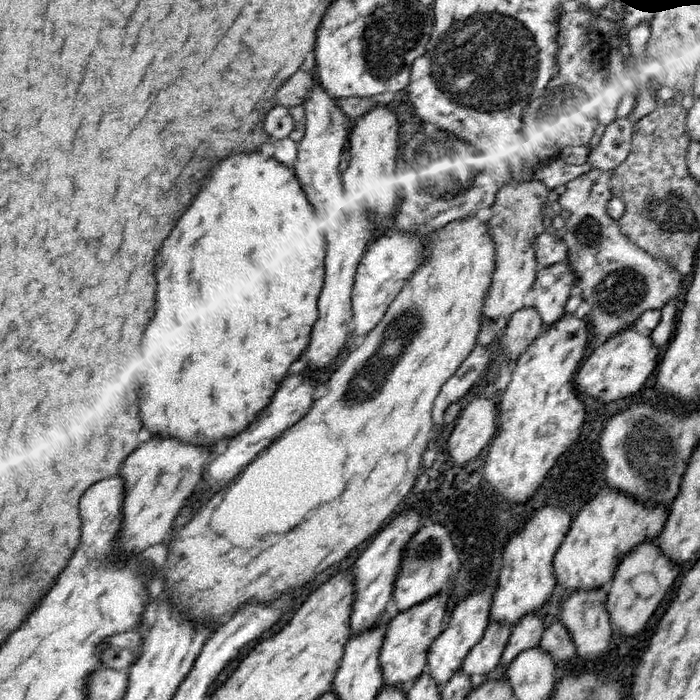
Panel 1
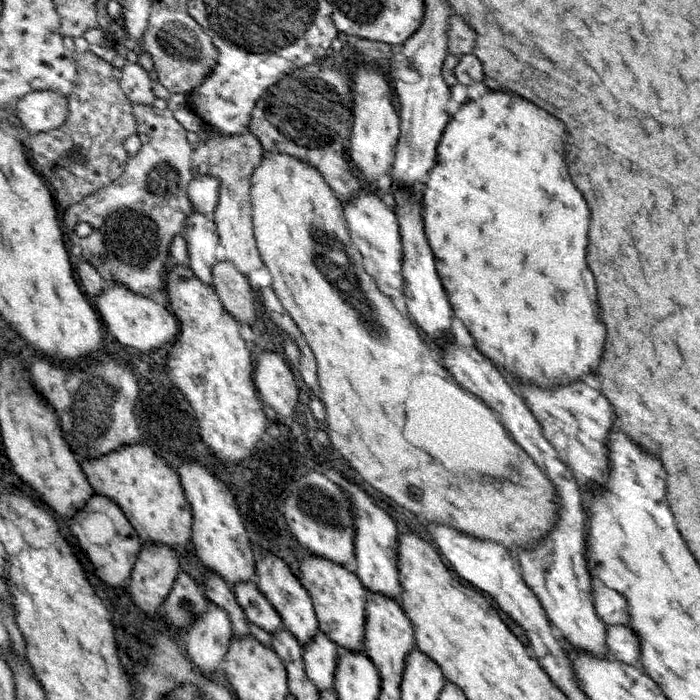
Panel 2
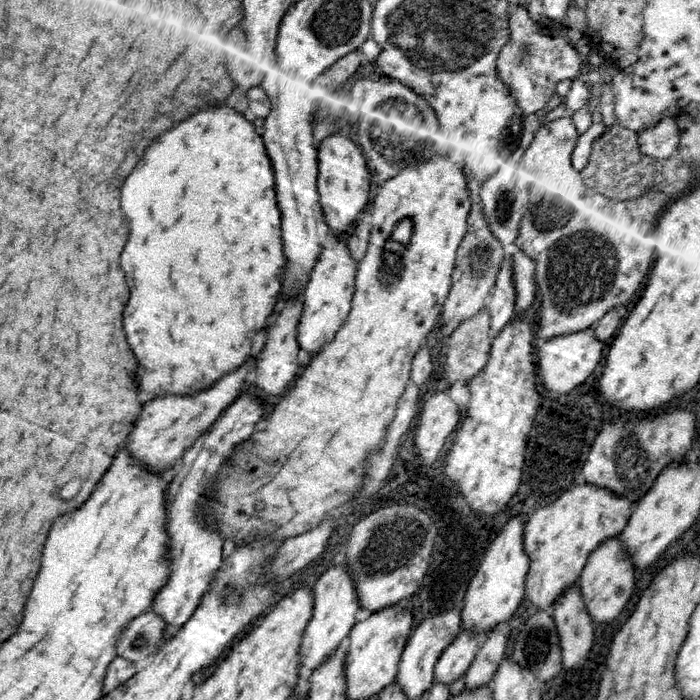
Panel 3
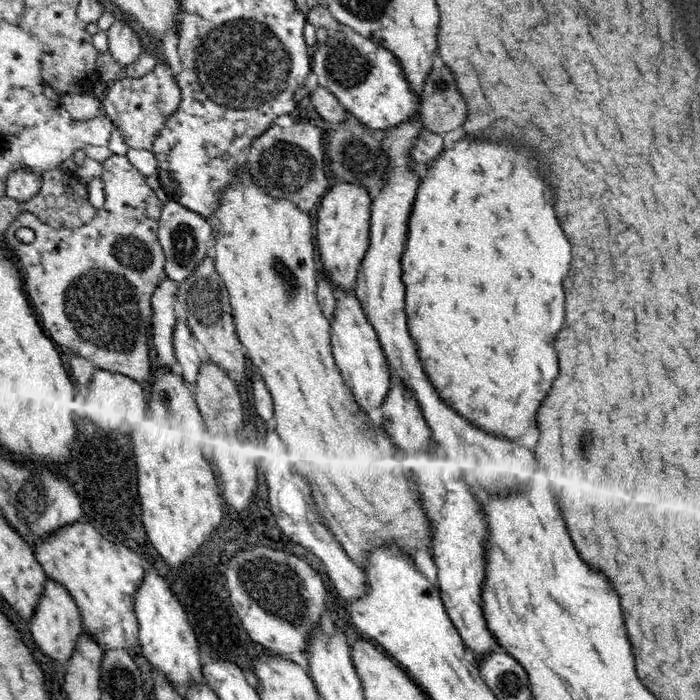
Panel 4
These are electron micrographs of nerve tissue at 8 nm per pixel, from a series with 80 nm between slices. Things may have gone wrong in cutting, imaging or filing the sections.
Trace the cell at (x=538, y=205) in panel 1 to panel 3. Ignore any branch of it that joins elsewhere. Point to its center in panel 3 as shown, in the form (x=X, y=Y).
(x=479, y=258)

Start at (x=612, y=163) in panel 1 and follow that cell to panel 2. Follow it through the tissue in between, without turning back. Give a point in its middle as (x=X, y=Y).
(x=137, y=84)

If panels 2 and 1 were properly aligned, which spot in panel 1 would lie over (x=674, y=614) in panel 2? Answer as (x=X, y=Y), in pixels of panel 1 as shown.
(x=66, y=657)

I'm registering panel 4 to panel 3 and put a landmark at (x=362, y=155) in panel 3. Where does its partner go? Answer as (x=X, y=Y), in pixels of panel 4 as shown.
(x=325, y=196)

